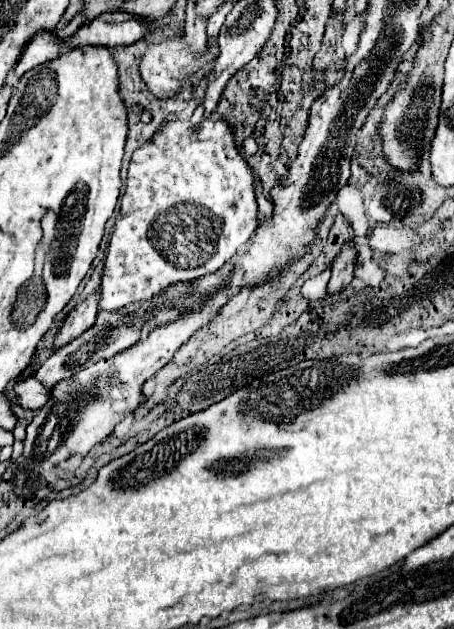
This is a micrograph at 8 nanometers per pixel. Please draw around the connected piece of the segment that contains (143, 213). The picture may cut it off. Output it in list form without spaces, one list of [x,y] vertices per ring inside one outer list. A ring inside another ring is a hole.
[[[197,115],[189,121],[173,119],[133,153],[127,189],[121,197],[121,217],[111,233],[111,245],[101,277],[103,297],[99,309],[123,309],[131,303],[151,299],[169,285],[191,283],[203,275],[215,273],[251,239],[257,229],[259,221],[253,193],[253,171],[235,145],[233,129],[225,119],[213,121],[211,117],[199,121],[199,129],[195,129],[197,121]]]

